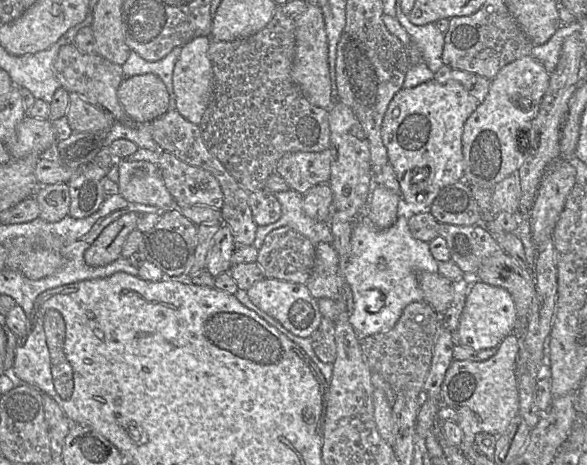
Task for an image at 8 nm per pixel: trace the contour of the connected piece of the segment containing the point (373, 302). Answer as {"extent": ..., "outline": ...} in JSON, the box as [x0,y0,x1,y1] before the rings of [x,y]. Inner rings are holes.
{"extent":[344,208,465,341],"outline":[[[402,208],[398,212],[395,224],[387,229],[380,229],[365,210],[353,223],[351,251],[344,278],[352,290],[354,300],[349,322],[359,341],[389,331],[408,304],[424,300],[417,281],[419,272],[438,272],[453,282],[465,276],[452,259],[438,262],[430,252],[429,243],[412,236],[408,223],[410,216],[411,214]],[[381,262],[386,264],[384,269],[380,268]]]}

